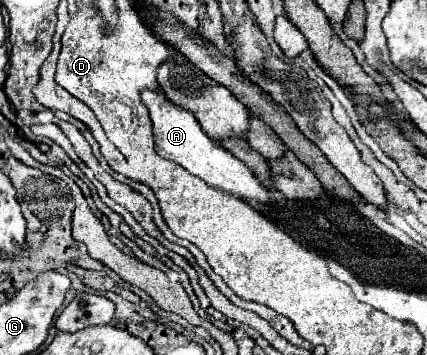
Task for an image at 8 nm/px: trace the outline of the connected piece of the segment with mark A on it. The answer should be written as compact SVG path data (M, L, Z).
M142 89L140 97L142 97L142 101L144 101L144 105L150 113L150 119L152 119L152 133L154 133L154 141L156 141L156 153L160 157L180 163L186 171L200 177L208 185L212 185L216 189L222 189L222 191L228 191L228 193L236 195L238 199L248 199L248 201L254 201L254 203L260 203L260 205L270 203L270 195L264 189L264 185L250 173L250 169L246 169L244 163L236 161L236 157L232 153L228 153L216 141L212 141L202 131L202 127L192 117L192 113L188 113L186 109L174 105L170 99L166 99L166 95L162 91Z

